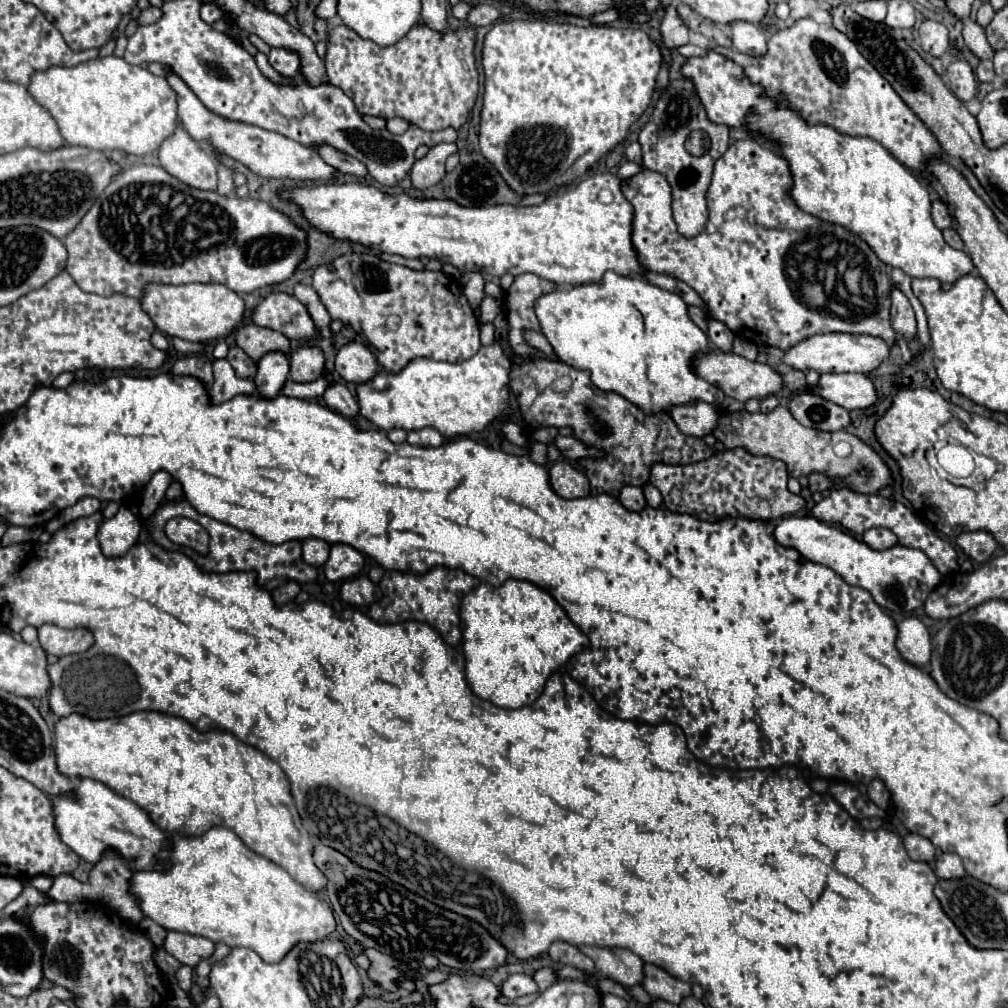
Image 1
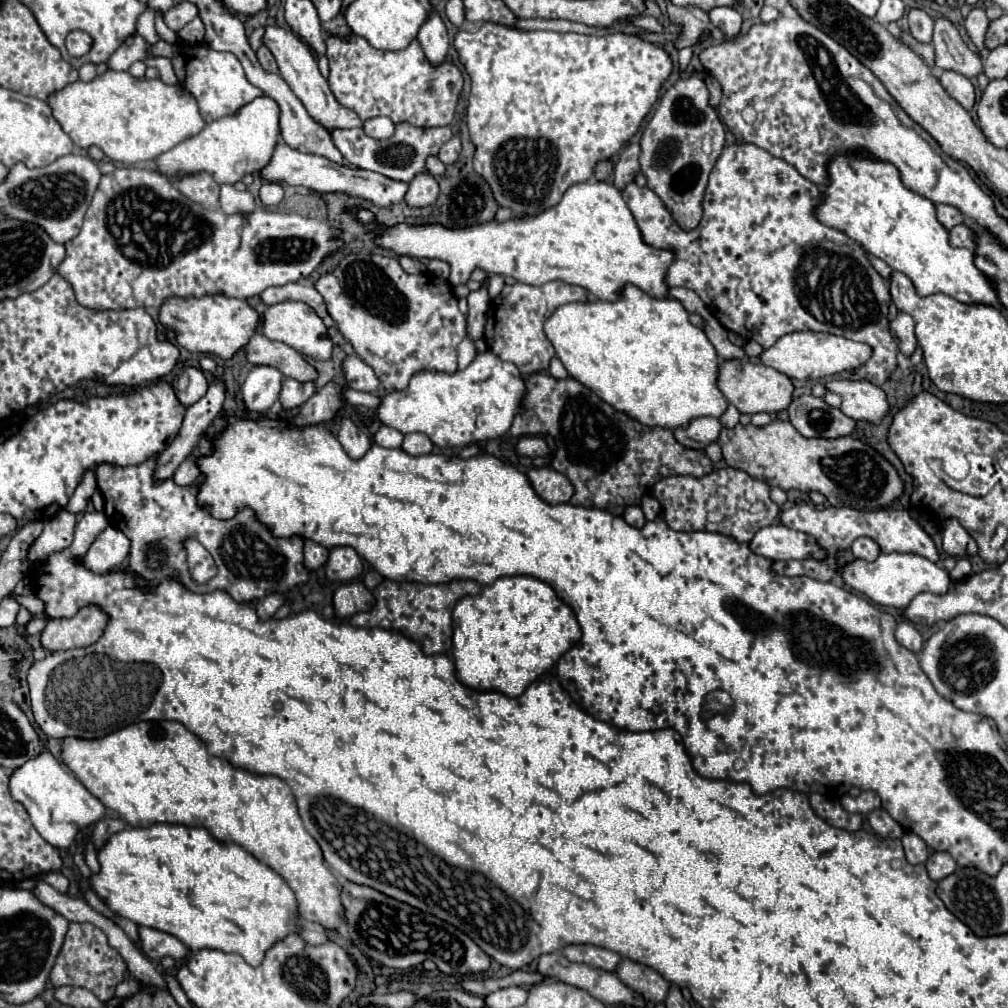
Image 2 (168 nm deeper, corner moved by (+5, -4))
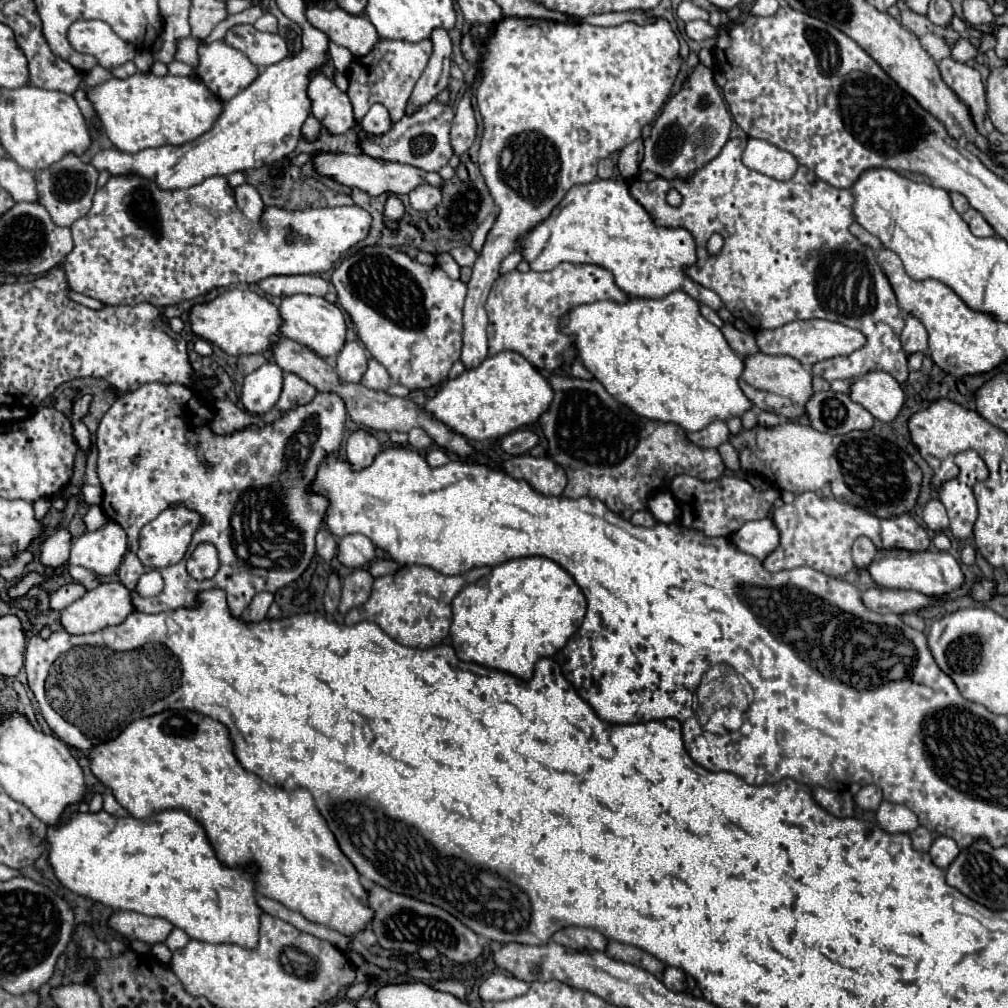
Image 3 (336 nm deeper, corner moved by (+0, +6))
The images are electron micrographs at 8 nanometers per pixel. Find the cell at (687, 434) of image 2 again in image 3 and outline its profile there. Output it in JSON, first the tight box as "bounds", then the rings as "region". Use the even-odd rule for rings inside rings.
{"bounds":[689,420,729,448],"region":[[[715,420],[707,428],[703,428],[699,432],[691,432],[689,440],[693,444],[697,444],[699,448],[719,448],[723,442],[729,440],[729,430],[727,430],[725,422]]]}

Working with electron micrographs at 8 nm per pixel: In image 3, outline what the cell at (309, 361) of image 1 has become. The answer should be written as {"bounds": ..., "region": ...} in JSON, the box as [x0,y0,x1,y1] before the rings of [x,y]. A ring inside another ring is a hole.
{"bounds":[277,372,317,412],"region":[[[287,372],[283,378],[283,392],[281,392],[281,398],[277,402],[277,408],[279,408],[279,412],[293,410],[297,406],[309,404],[315,398],[315,394],[317,394],[317,390],[311,384],[307,384],[299,376]]]}

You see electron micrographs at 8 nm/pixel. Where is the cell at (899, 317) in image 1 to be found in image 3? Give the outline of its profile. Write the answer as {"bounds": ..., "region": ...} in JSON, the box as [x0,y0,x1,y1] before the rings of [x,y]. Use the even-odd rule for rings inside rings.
{"bounds":[901,316,927,356],"region":[[[907,316],[905,320],[905,328],[901,332],[901,344],[907,356],[927,350],[927,330],[915,316]]]}

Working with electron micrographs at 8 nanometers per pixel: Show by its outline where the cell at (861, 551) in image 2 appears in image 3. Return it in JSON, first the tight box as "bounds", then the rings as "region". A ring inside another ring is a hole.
{"bounds":[853,536,877,568],"region":[[[861,536],[855,540],[853,544],[853,562],[857,568],[867,568],[875,556],[877,548],[873,546],[873,542],[869,542],[869,538]]]}

